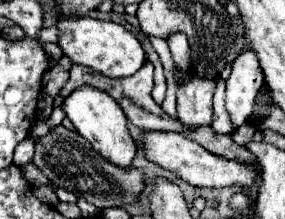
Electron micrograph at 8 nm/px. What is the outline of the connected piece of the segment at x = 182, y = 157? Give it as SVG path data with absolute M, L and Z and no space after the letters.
M141 132L139 136L143 144L145 158L153 164L157 164L163 170L173 172L177 178L185 180L191 186L209 186L209 188L223 188L231 184L241 184L241 186L253 186L257 182L259 170L249 168L243 162L237 160L225 160L221 156L215 156L201 148L197 142L185 138L183 134L177 132Z

